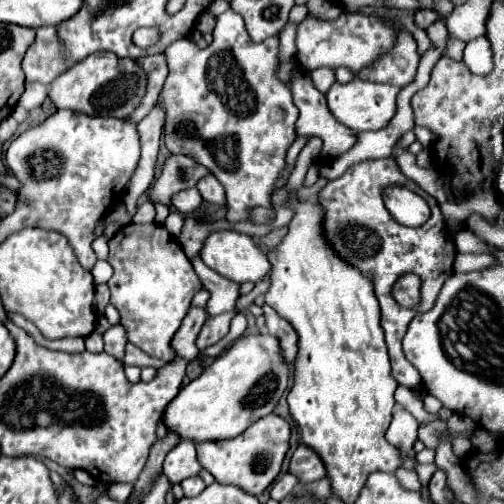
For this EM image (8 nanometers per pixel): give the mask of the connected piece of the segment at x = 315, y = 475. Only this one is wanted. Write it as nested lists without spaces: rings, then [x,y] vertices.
[[[302,442],[298,444],[298,448],[294,450],[294,454],[290,458],[290,472],[296,474],[300,478],[300,482],[304,482],[304,484],[310,484],[310,482],[326,476],[322,458]]]

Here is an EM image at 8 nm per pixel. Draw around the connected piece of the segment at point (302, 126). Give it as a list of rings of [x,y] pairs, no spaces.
[[[298,72],[290,82],[290,90],[294,96],[294,104],[300,110],[300,118],[296,122],[296,136],[318,136],[324,142],[322,158],[334,160],[334,158],[346,154],[356,144],[356,134],[350,128],[344,128],[344,124],[338,124],[336,118],[332,116],[332,112],[328,112],[324,94],[320,90],[316,90],[308,72]]]

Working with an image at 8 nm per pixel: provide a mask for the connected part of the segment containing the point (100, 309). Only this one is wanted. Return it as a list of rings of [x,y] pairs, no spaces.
[[[106,283],[95,286],[93,305],[98,314],[104,314],[106,306],[110,301],[110,289]]]

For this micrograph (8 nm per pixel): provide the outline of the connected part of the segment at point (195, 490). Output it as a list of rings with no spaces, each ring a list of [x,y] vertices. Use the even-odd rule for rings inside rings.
[[[192,476],[192,478],[186,478],[182,484],[182,490],[184,490],[184,496],[196,496],[196,494],[200,494],[202,490],[204,490],[204,482],[202,482],[202,478],[200,476]]]

